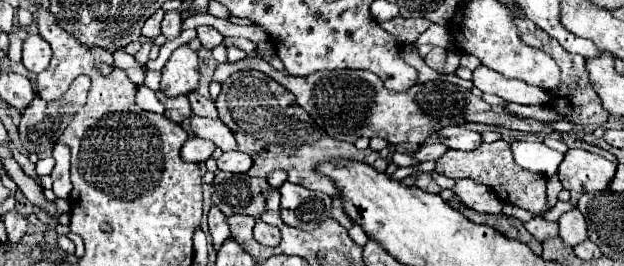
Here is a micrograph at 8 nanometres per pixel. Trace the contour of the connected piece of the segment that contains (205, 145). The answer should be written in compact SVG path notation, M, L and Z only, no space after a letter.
M190 138L190 140L182 146L180 156L182 156L184 162L196 162L196 164L202 164L202 162L206 162L206 160L212 156L214 148L216 148L216 146L214 146L212 142L208 142L208 140L202 140L202 138Z

